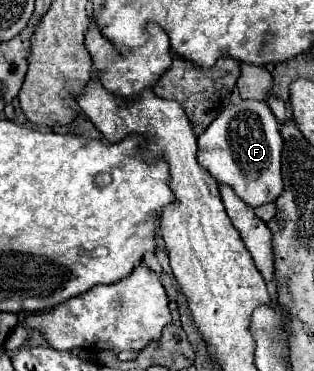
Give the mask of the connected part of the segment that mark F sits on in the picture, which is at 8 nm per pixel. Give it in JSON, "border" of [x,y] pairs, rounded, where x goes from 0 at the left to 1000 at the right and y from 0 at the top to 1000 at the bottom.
{"border":[[[768,270],[729,280],[634,367],[627,431],[685,485],[729,496],[768,539],[818,561],[844,544],[876,544],[895,523],[895,399],[901,372],[889,361],[889,329],[850,275]]]}

